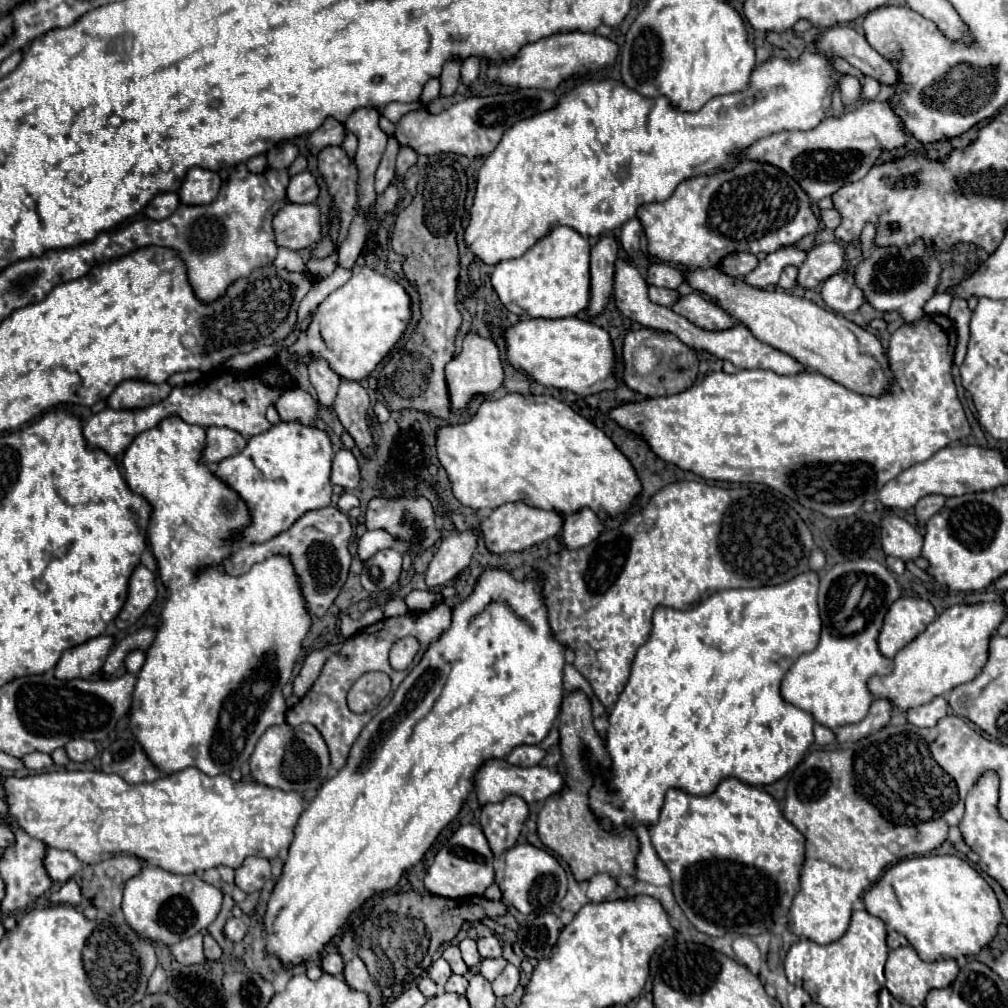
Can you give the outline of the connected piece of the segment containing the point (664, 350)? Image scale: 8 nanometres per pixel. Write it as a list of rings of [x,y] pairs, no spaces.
[[[635,330],[625,336],[623,344],[623,360],[625,360],[625,384],[641,392],[643,396],[669,396],[687,390],[695,384],[699,376],[699,358],[697,354],[685,346],[673,334],[659,334],[653,330]]]

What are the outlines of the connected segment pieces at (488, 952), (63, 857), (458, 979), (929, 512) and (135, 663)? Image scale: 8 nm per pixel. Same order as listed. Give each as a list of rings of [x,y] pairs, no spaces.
[[[495,936],[477,938],[477,948],[479,948],[481,958],[499,958],[501,956],[501,944]]]
[[[49,848],[45,856],[45,868],[53,880],[67,882],[83,868],[83,862],[69,850]]]
[[[451,974],[451,978],[449,978],[447,984],[445,984],[445,990],[447,990],[447,992],[465,994],[465,990],[467,990],[467,978],[465,978],[465,976],[457,976],[457,974]]]
[[[925,496],[917,502],[915,506],[915,514],[917,514],[917,520],[919,520],[919,526],[925,526],[929,516],[933,516],[935,512],[939,512],[945,504],[947,496]]]
[[[133,650],[133,652],[129,652],[127,658],[125,658],[125,668],[127,668],[127,672],[137,674],[137,672],[141,670],[143,662],[145,662],[145,652],[141,652],[141,650]]]

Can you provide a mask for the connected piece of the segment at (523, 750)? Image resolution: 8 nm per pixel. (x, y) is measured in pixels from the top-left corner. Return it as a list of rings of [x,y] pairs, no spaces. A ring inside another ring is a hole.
[[[517,746],[511,750],[511,754],[505,758],[513,766],[537,766],[545,756],[545,750],[541,746]]]

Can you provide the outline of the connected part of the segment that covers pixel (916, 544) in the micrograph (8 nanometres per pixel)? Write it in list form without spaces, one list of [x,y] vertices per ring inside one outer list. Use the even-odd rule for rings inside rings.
[[[897,516],[883,518],[881,524],[881,538],[883,538],[883,550],[887,556],[901,558],[903,562],[913,562],[921,556],[923,536],[917,534],[917,530]]]

